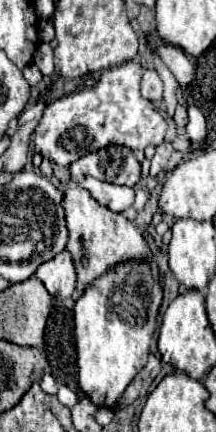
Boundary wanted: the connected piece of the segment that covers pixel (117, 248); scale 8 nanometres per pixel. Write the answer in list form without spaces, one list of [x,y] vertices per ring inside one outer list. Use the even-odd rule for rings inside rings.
[[[72,181],[64,183],[64,211],[66,211],[66,225],[70,231],[66,249],[74,259],[78,295],[82,295],[92,285],[94,279],[108,273],[118,263],[128,261],[152,263],[152,251],[144,241],[142,233],[138,231],[138,227],[120,213],[112,213],[100,203],[96,203],[96,199],[88,195],[88,191],[80,189]]]

